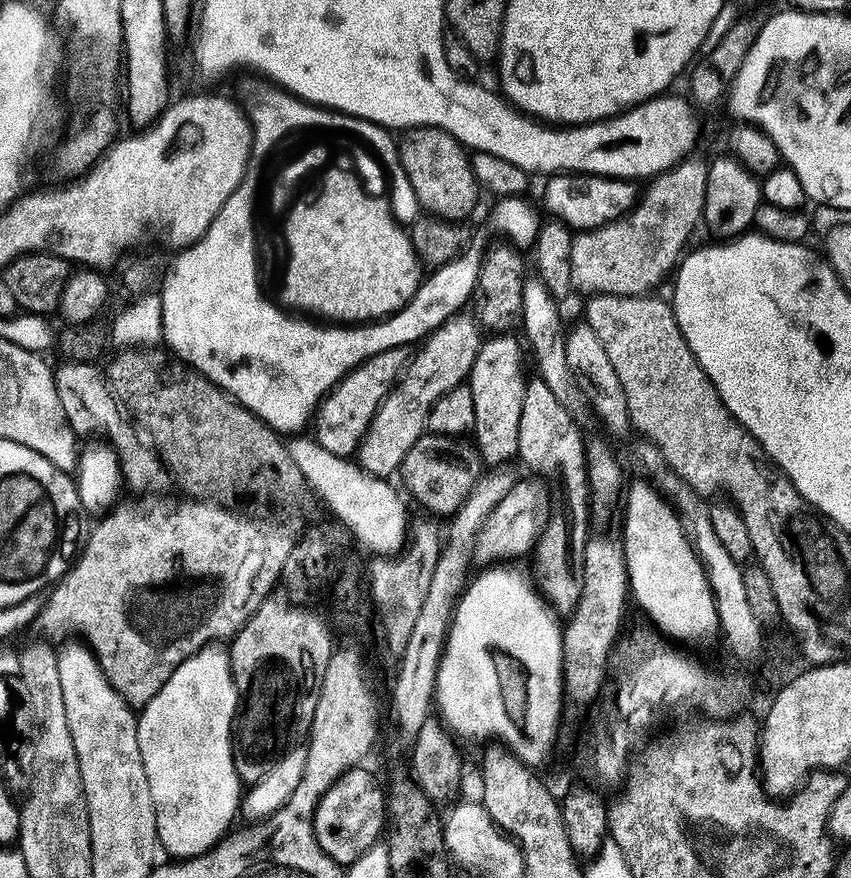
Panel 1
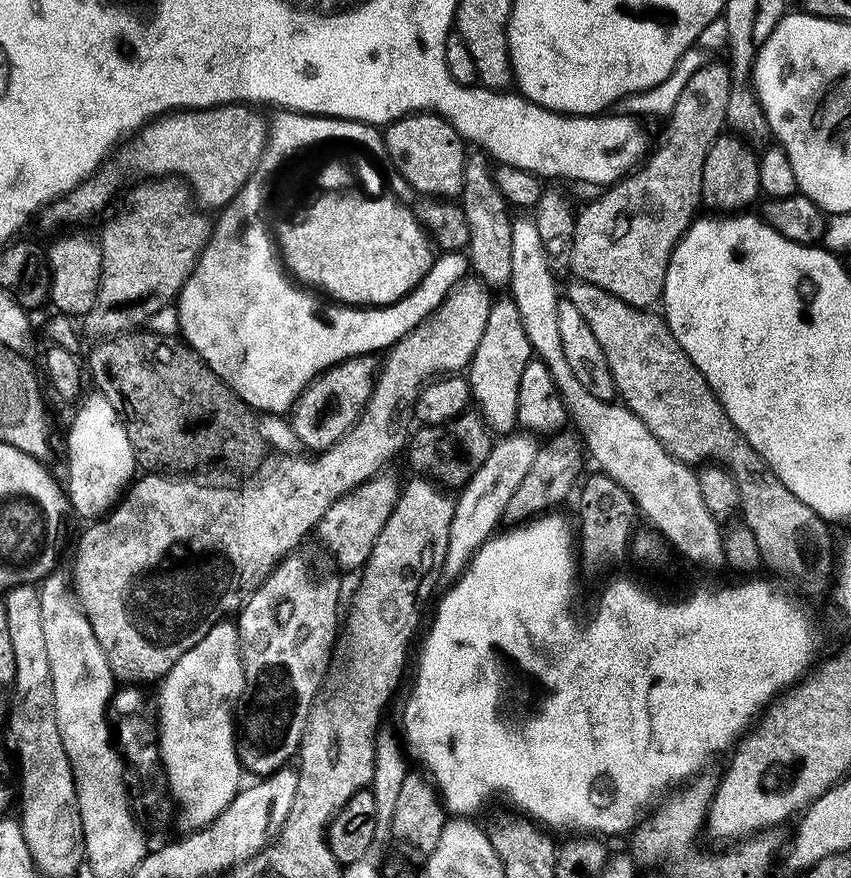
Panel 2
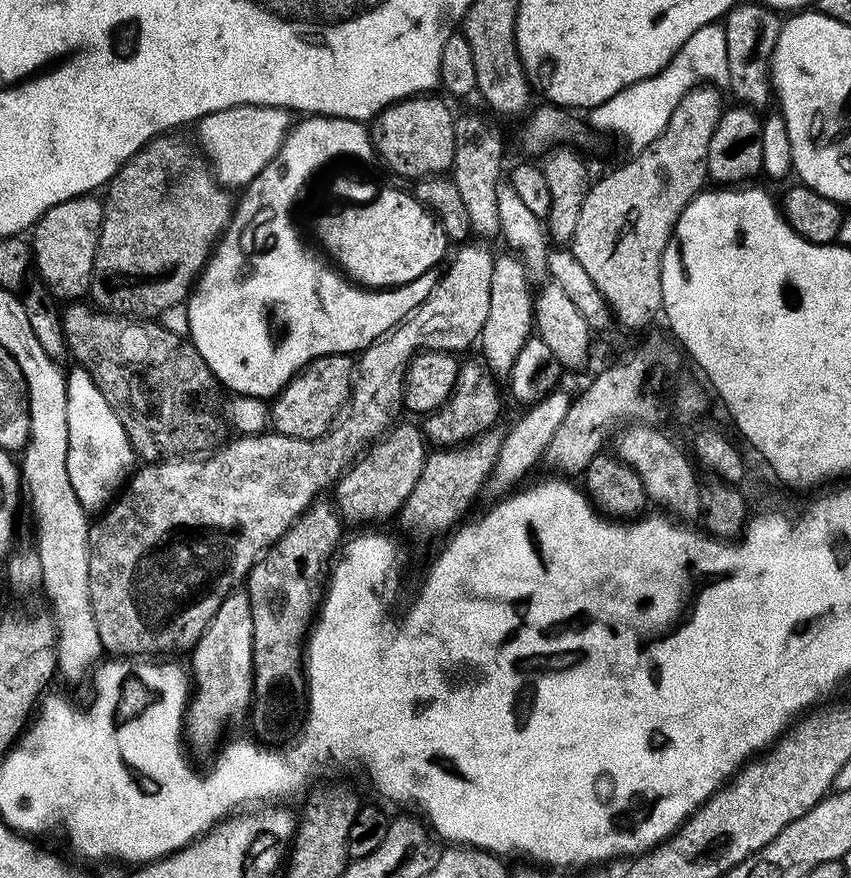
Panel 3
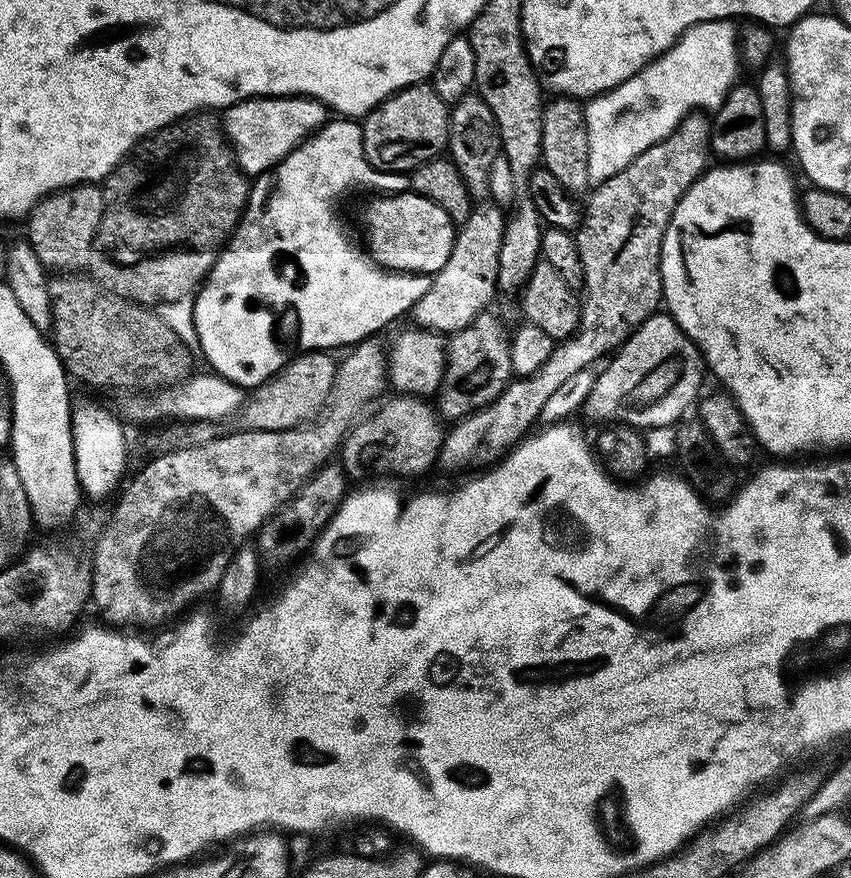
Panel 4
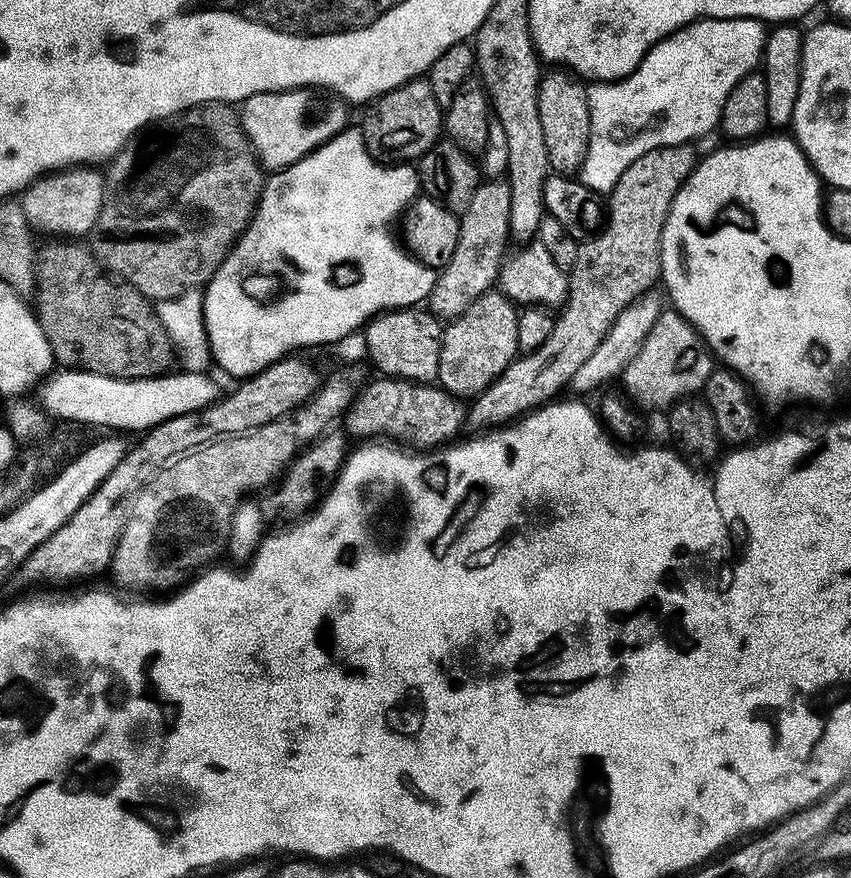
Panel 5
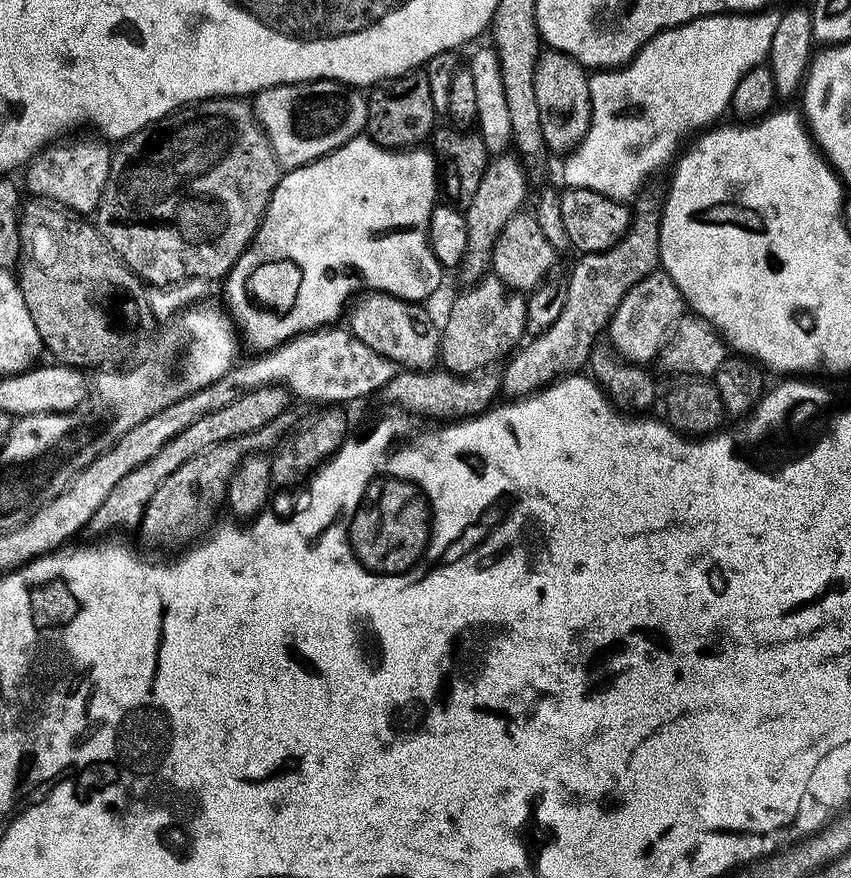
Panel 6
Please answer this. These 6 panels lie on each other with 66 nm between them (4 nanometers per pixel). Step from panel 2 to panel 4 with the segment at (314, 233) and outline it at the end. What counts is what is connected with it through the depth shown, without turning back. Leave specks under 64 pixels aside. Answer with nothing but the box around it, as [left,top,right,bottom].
[364,190,458,274]

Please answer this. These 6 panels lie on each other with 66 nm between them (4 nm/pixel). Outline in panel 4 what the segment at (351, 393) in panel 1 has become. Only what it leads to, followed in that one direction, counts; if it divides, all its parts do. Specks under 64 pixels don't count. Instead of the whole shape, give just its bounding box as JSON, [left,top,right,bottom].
[238,351,337,432]

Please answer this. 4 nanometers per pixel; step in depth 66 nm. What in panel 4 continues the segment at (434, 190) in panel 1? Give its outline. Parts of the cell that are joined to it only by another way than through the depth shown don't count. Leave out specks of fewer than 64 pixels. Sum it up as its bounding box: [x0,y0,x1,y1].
[362,83,450,174]

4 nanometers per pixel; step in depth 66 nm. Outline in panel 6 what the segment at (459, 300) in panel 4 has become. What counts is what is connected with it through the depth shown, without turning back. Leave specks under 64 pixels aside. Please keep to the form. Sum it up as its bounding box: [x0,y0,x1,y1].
[458,154,528,282]

